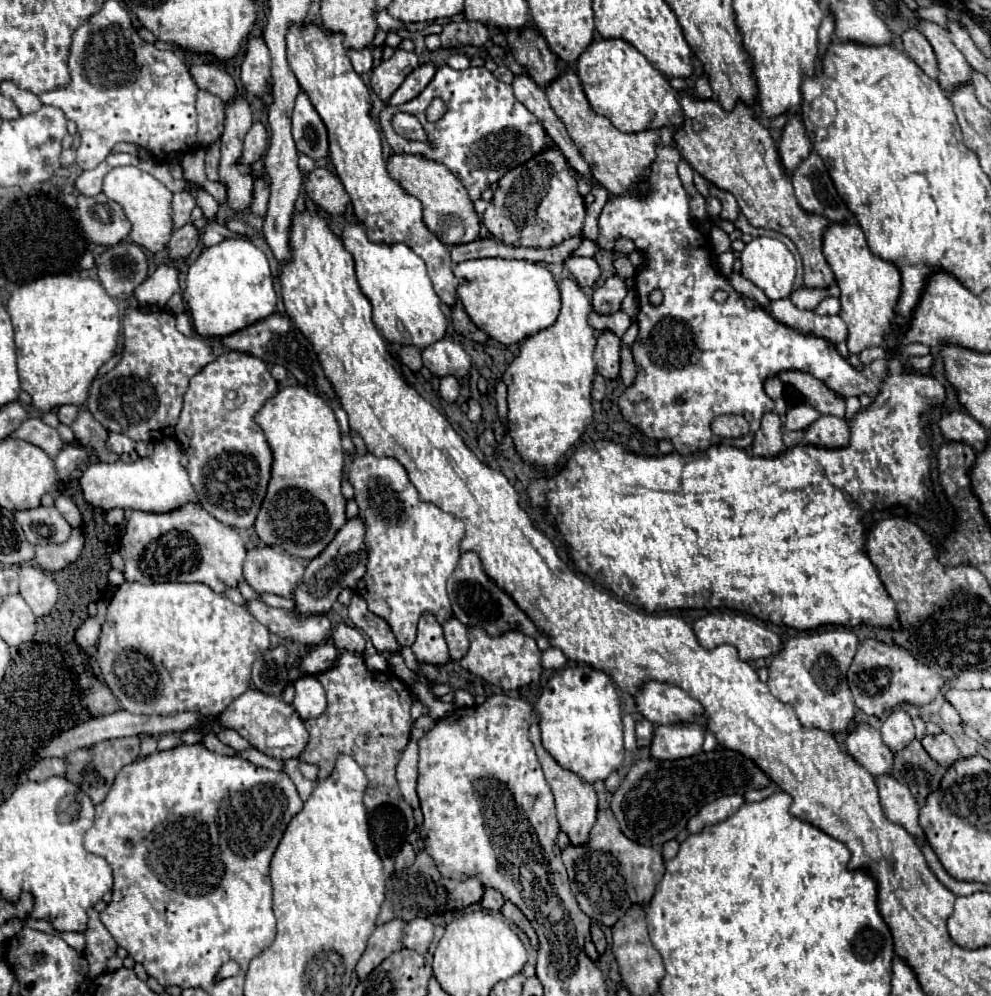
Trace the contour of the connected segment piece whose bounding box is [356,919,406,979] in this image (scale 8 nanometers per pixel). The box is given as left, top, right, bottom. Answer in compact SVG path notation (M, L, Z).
M392 919L392 921L386 921L386 923L382 923L374 929L374 933L368 939L368 947L366 947L362 959L356 967L360 979L364 979L386 957L390 957L392 953L402 949L402 929L404 929L404 925L406 925L404 921Z

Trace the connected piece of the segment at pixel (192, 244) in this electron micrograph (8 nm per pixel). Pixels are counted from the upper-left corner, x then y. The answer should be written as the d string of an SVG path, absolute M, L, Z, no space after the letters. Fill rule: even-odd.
M192 221L182 225L182 229L176 229L172 233L172 239L168 243L170 259L186 259L190 257L200 243L200 231L194 227Z

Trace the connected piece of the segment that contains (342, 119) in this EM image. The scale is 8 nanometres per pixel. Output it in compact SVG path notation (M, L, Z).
M318 25L290 27L290 33L286 37L290 69L328 129L332 165L350 195L354 215L366 227L370 241L386 241L386 245L408 245L428 265L428 275L442 303L452 307L456 303L456 287L462 281L452 273L450 251L424 225L422 203L416 197L408 195L400 187L400 183L390 177L382 155L380 125L370 115L370 91L354 71L342 39L344 37L340 33L330 33Z

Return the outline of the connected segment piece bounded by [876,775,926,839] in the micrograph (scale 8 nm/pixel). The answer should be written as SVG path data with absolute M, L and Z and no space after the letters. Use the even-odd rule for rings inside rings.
M888 775L876 777L876 785L880 789L880 803L882 803L886 817L892 823L902 825L912 837L926 839L926 835L918 823L920 805L914 799L914 795L910 793L910 789Z

